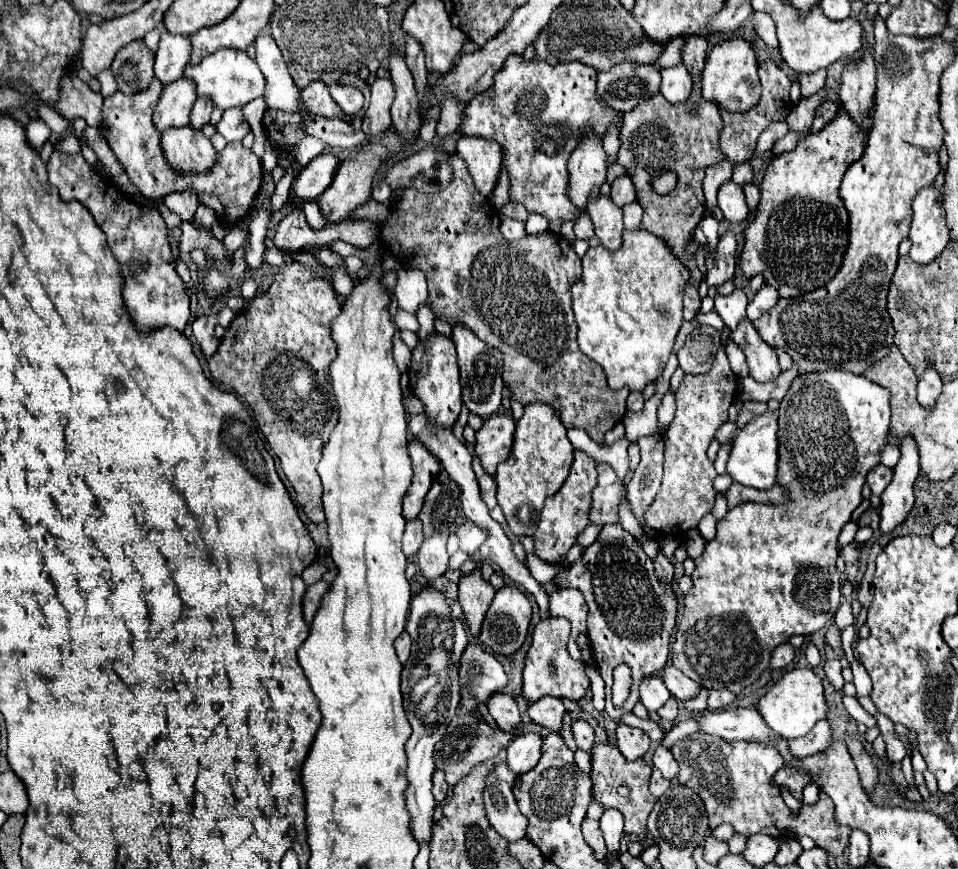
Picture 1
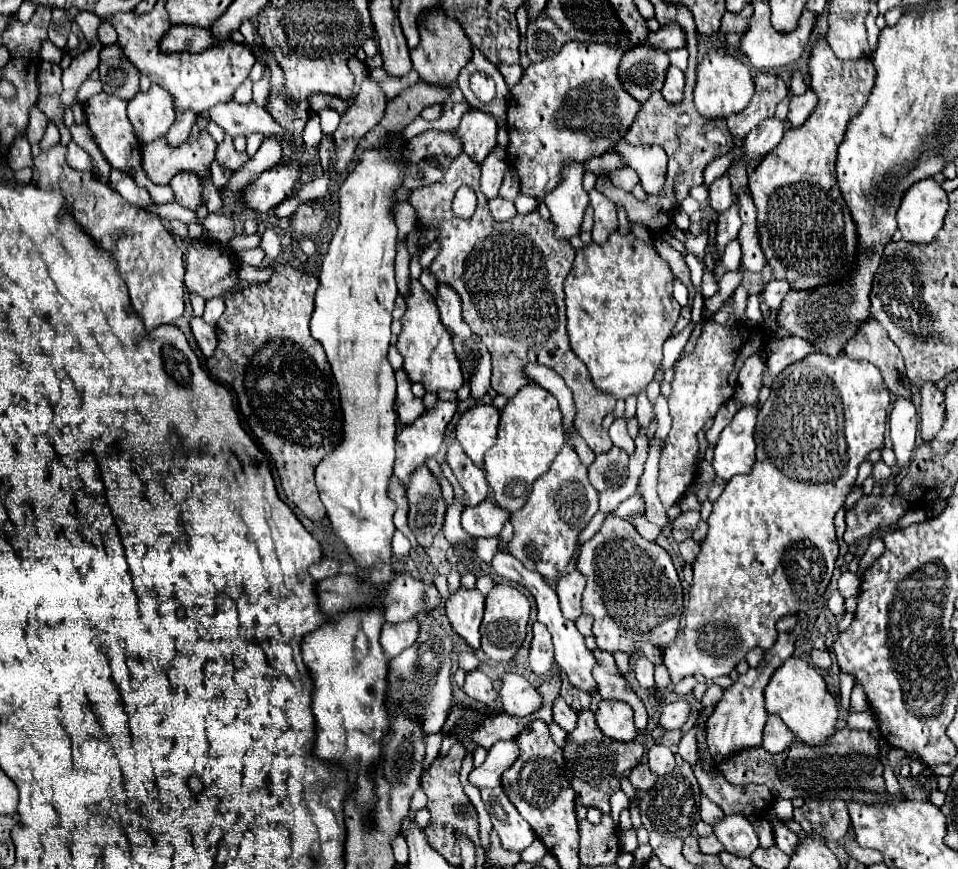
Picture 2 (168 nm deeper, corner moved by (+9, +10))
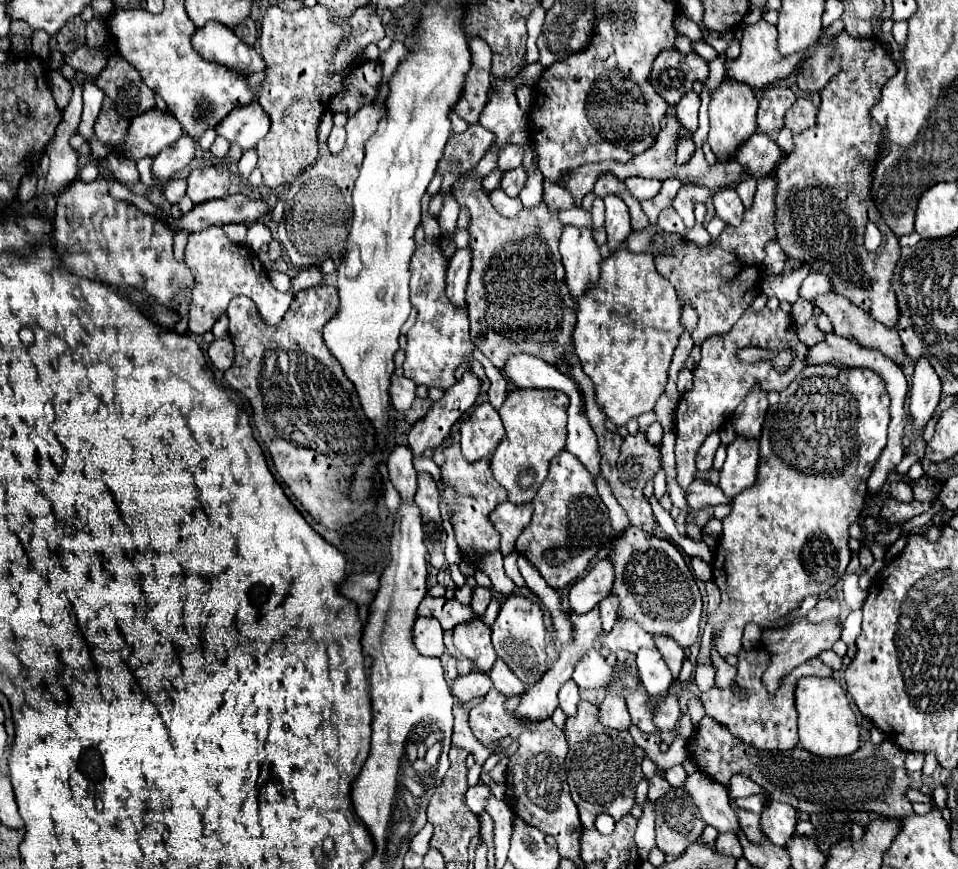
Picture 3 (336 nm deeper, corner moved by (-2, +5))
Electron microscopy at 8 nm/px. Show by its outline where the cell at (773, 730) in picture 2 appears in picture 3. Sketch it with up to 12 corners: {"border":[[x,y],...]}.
{"border":[[762,649],[738,653],[738,693],[702,693],[708,717],[758,749],[798,745],[794,687],[830,677],[818,657],[768,695]]}

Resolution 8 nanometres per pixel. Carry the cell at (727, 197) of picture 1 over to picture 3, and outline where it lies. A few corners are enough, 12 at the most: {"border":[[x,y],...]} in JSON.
{"border":[[734,187],[714,193],[716,217],[740,225],[744,205]]}

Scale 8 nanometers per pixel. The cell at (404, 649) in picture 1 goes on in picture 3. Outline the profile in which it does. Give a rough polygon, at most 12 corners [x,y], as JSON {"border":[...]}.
{"border":[[418,617],[412,643],[418,653],[442,657],[444,631],[436,619]]}

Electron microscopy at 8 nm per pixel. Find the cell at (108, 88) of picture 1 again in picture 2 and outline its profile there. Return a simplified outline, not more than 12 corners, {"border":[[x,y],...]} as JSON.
{"border":[[85,80],[77,92],[77,102],[85,104],[101,92],[99,80]]}

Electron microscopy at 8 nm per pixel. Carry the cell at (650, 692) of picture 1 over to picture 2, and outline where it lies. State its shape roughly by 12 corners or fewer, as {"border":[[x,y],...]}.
{"border":[[645,656],[635,662],[635,678],[641,688],[655,686],[653,664]]}

